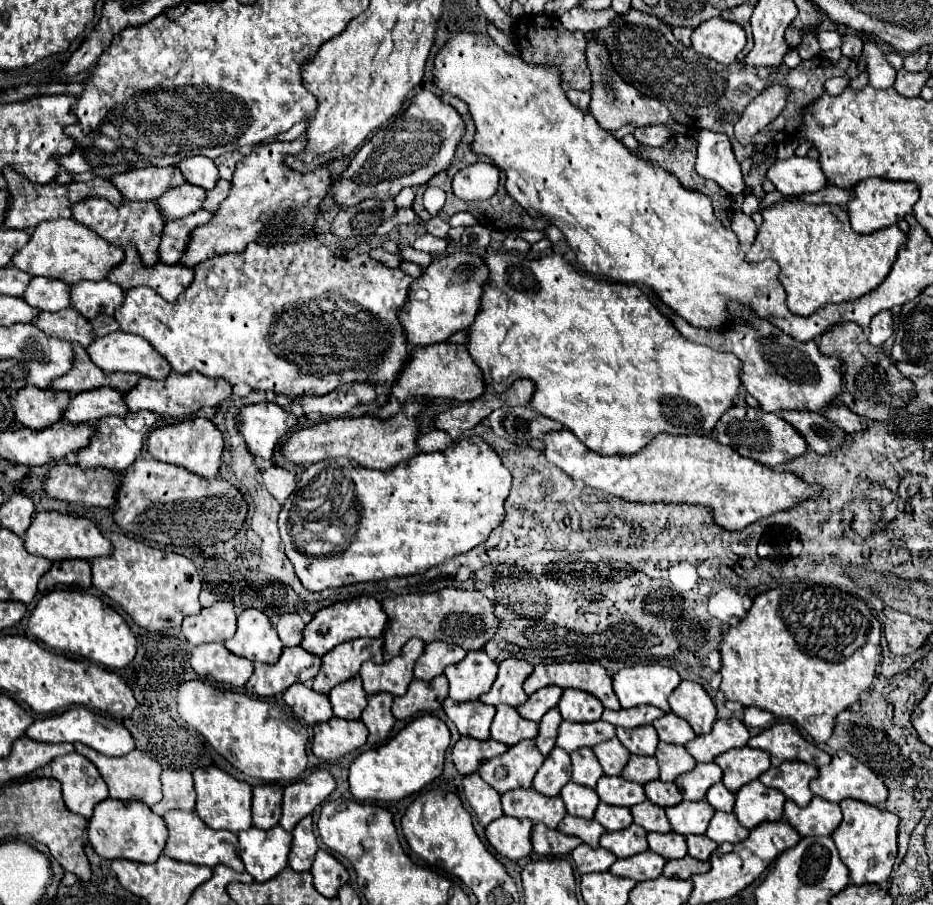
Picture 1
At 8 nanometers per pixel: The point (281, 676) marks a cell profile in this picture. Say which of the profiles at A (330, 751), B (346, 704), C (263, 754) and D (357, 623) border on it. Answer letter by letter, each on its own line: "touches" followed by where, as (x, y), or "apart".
A: apart
B: apart
C: touches (259, 697)
D: touches (310, 652)

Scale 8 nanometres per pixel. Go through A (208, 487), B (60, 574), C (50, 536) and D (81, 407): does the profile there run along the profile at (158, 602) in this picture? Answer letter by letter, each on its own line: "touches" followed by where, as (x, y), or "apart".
A: touches (143, 540)
B: touches (90, 573)
C: touches (111, 546)
D: apart

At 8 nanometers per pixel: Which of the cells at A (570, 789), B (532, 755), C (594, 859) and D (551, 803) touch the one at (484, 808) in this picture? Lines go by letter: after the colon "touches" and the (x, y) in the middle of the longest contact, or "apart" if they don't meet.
A: apart
B: touches (488, 784)
C: apart
D: touches (501, 805)

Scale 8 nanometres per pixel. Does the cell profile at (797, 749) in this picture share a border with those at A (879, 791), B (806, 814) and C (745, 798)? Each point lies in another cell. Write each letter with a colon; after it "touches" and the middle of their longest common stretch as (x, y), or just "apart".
A: touches (828, 762)
B: apart
C: apart

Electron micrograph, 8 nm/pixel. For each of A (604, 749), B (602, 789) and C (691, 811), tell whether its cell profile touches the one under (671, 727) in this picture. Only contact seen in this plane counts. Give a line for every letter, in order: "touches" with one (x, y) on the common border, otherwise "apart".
A: apart
B: apart
C: apart

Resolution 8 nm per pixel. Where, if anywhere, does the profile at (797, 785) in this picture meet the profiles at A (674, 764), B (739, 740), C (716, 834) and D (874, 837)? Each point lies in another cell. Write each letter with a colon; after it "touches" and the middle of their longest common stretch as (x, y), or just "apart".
A: apart
B: apart
C: apart
D: apart

